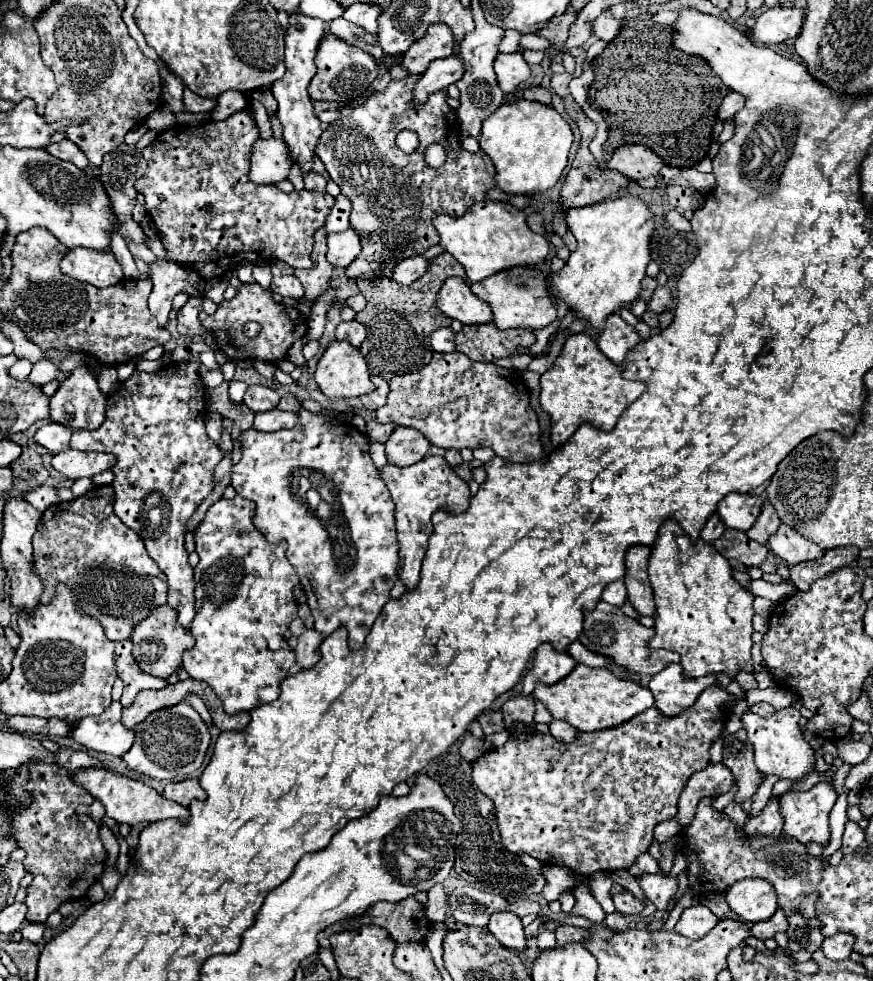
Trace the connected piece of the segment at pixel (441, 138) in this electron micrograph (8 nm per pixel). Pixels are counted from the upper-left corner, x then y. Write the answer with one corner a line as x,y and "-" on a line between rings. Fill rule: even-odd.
408,76
402,80
392,80
384,92
374,92
364,104
356,108
338,108
340,120
332,122
326,130
322,140
326,142
326,150
316,150
318,158
324,162
324,168
328,170
330,178
340,186
342,194
352,202
352,214
350,214
350,228
360,236
362,252
358,258
346,268
346,276
356,280
374,280
374,278
392,278
392,270
398,262
424,254
430,246
440,242
438,230
434,228
434,216
438,214
450,214
450,216
462,216
468,206
486,200
486,192
492,190
494,184
494,164
486,160
484,154
470,154
460,146
460,124
456,120
456,112
446,104
446,90
438,90
428,96
424,106
416,108
412,100
414,84
418,82
418,76
-
400,130
414,130
420,138
420,146
412,154
404,154
396,148
394,138
-
432,144
442,144
446,150
446,164
436,168
430,168
424,162
424,152

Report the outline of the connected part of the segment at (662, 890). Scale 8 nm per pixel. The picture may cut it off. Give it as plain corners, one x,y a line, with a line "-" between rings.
642,874
638,878
640,888
644,890
646,898
658,908
658,910
666,910
670,900
674,898
676,890
678,890
678,882
674,878
664,878
658,874

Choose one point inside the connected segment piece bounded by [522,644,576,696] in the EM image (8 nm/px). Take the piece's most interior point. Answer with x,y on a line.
549,666

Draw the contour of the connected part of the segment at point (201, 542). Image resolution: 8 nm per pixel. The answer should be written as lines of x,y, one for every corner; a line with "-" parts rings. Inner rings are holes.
242,496
230,500
220,498
212,504
194,532
196,552
200,556
194,568
196,580
196,618
190,626
196,644
184,654
184,670
190,678
210,684
222,700
228,714
250,712
254,706
268,704
278,698
280,682
288,676
296,658
284,640
288,624
296,618
298,604
294,602
292,588
298,584
296,570
288,564
284,544
268,544
252,524
252,504

